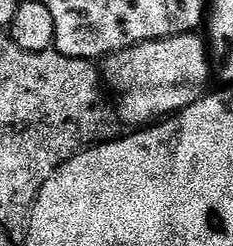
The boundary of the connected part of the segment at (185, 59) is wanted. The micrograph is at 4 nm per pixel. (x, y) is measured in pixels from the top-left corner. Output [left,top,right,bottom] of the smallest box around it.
[103,34,211,126]

